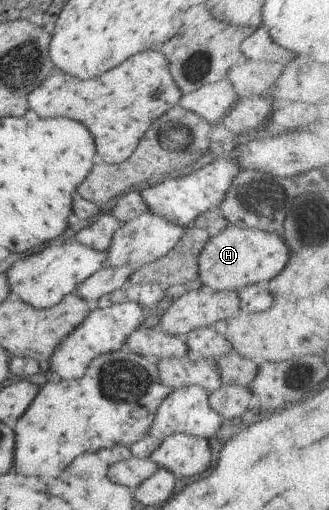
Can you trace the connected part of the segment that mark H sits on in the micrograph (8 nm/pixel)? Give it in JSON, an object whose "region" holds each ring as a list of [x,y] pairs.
{"region":[[[229,226],[227,230],[222,231],[216,238],[210,238],[206,246],[202,248],[200,254],[200,277],[201,284],[206,291],[213,288],[212,282],[218,284],[218,288],[246,288],[246,284],[262,284],[264,280],[272,280],[278,276],[290,254],[286,244],[268,231],[260,231],[250,227]]]}

